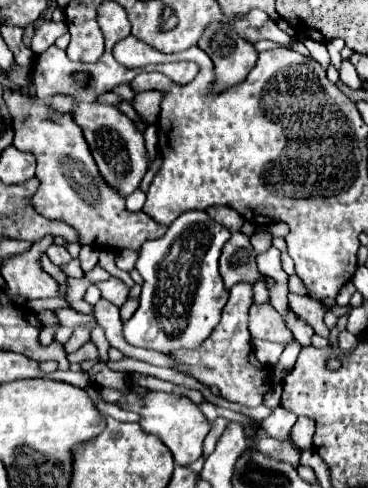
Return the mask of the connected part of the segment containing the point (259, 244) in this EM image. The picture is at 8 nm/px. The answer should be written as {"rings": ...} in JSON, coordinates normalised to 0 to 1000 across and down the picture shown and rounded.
{"rings":[[[720,463],[704,467],[704,480],[682,484],[682,500],[688,500],[688,508],[693,508],[698,520],[715,520],[715,516],[731,512],[731,504],[736,504],[736,480],[726,475]]]}

